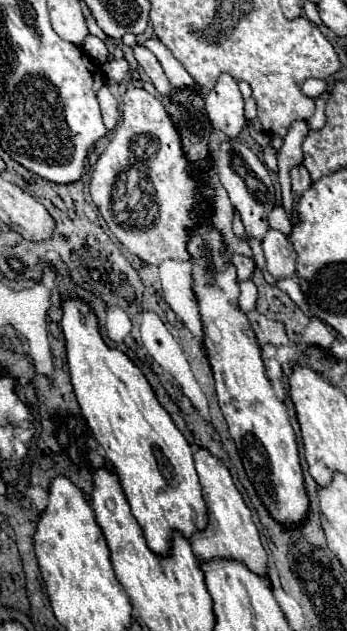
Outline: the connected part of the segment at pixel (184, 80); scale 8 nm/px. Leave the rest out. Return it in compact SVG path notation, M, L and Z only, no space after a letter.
M157 37L149 39L149 41L145 43L145 47L157 57L157 61L161 63L165 75L169 77L169 81L171 81L175 87L193 87L193 89L197 89L199 95L203 95L203 91L195 85L195 81L191 79L191 75L183 69L183 65L171 55L171 51L169 51Z

